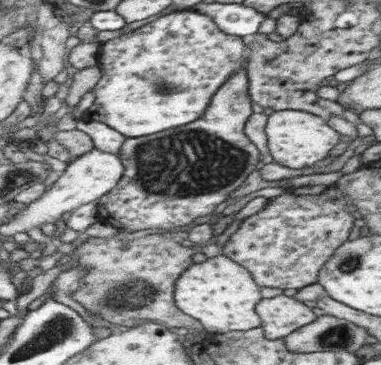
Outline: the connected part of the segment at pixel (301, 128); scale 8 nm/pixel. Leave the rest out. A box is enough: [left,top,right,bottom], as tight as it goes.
[265,110,340,169]

